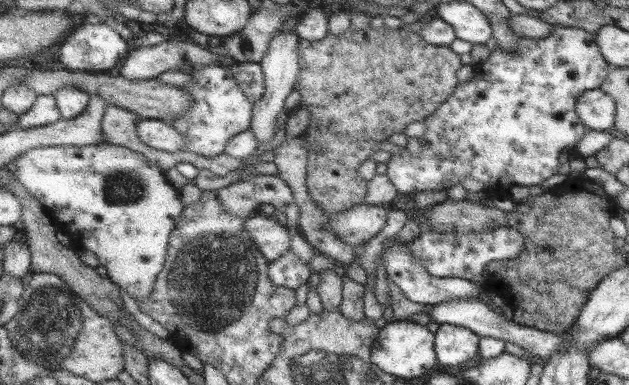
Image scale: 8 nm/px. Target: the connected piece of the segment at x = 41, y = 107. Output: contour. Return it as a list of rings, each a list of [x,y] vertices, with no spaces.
[[[41,95],[35,106],[24,115],[20,115],[17,129],[35,129],[59,123],[63,112],[55,95]]]

